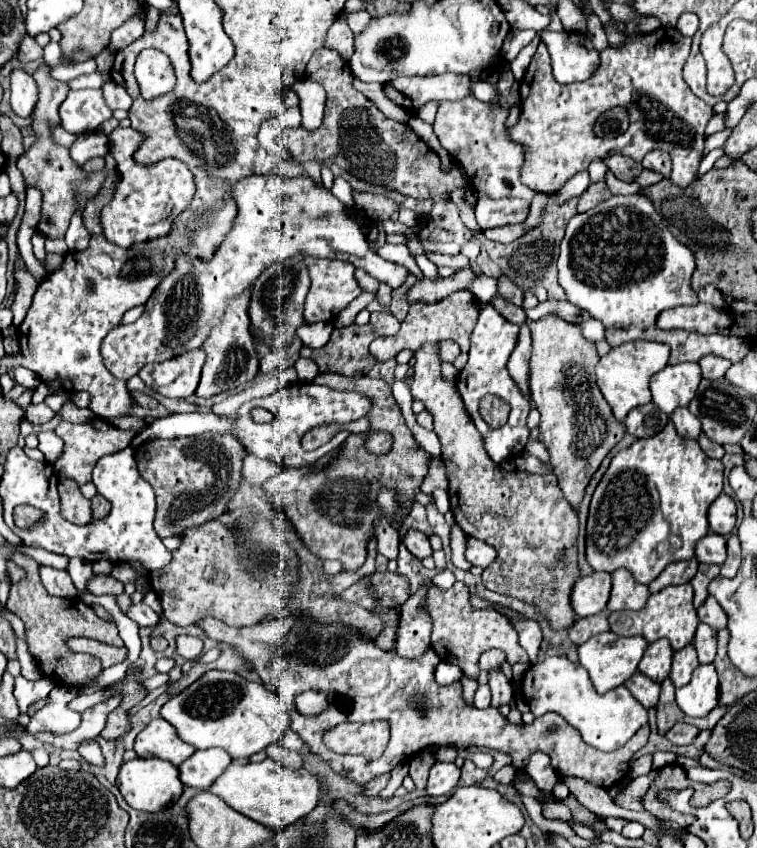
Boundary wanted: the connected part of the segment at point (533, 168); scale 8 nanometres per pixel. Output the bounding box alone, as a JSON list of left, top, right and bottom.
[508,29,712,195]

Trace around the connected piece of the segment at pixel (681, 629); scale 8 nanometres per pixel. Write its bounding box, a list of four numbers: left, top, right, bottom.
[610,583,698,651]

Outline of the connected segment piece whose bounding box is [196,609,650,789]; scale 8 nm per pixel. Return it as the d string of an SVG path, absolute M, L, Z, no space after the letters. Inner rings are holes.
M296 609L282 619L270 619L244 629L228 627L222 621L208 617L196 621L196 625L204 631L206 637L228 643L252 667L264 685L274 685L274 689L282 693L288 705L292 717L290 727L302 737L310 751L320 755L322 761L326 761L338 775L358 785L368 783L382 773L390 773L398 763L412 759L422 749L432 745L456 745L460 749L488 747L500 753L508 753L516 771L526 771L530 755L540 751L550 757L550 765L556 773L566 777L580 777L592 785L610 789L614 781L618 783L622 779L622 763L626 775L632 755L646 745L650 735L650 727L644 725L638 729L634 739L626 743L626 747L604 753L582 743L578 731L558 713L536 717L534 723L512 725L498 713L496 707L476 709L468 705L462 697L460 681L454 681L446 687L438 685L434 679L436 665L430 665L430 659L436 659L438 655L432 649L416 659L406 659L396 651L380 649L376 637L372 635L362 635L358 629L344 623L318 623L306 617L304 611ZM308 689L324 691L330 701L328 709L314 719L306 719L294 709L294 697ZM376 719L390 723L388 749L380 759L368 761L366 757L322 751L322 737L328 729L334 729L346 721L367 723ZM550 725L558 725L558 731L550 731Z

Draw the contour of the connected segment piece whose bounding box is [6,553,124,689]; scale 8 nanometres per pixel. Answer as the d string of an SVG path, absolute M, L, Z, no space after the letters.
M10 553L8 559L28 571L26 579L22 579L10 587L10 597L8 597L6 605L10 607L12 613L16 613L24 621L26 635L28 635L28 649L38 659L40 669L46 675L58 677L58 685L66 685L66 687L78 689L78 687L84 687L90 681L94 681L100 675L102 665L94 657L70 651L64 641L68 637L92 637L92 639L108 643L108 645L124 645L124 641L118 635L116 625L100 619L90 605L86 605L78 599L58 599L58 597L50 595L44 589L44 585L40 583L40 575L38 575L40 565L36 563L36 559L32 559L24 553Z

